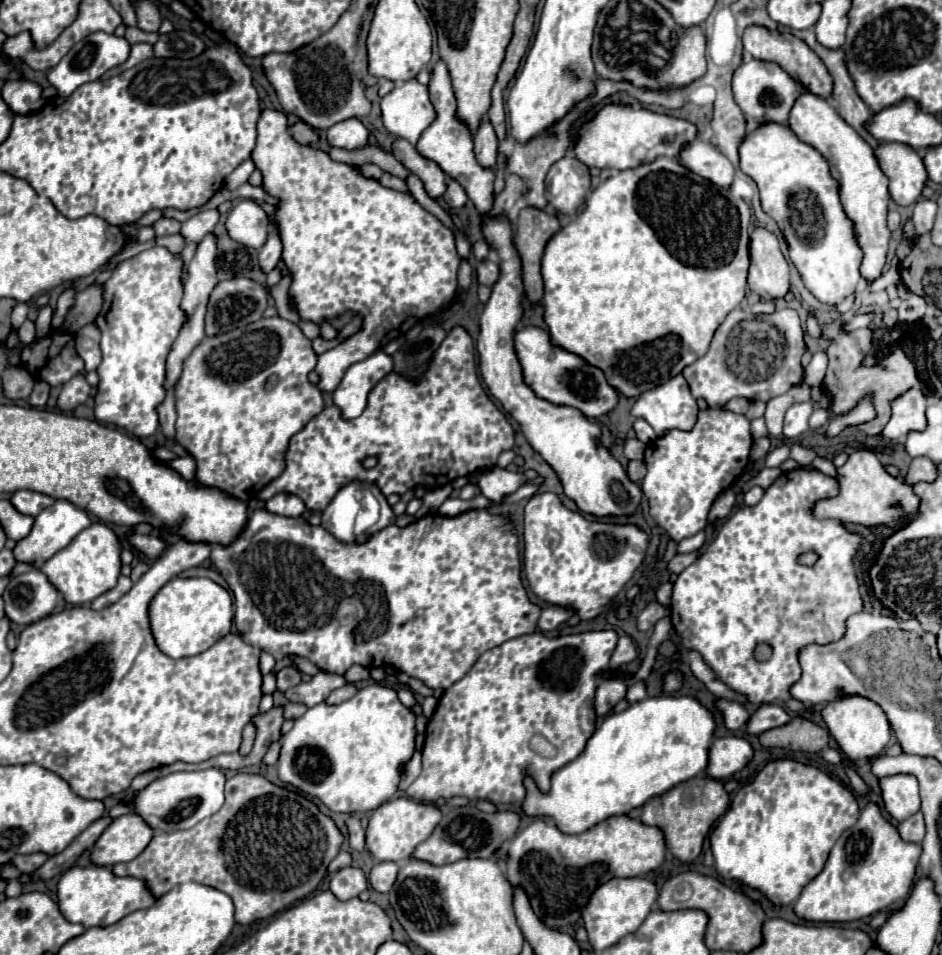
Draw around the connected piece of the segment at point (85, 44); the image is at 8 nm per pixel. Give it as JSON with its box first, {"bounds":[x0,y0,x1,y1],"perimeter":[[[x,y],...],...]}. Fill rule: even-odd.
{"bounds":[47,32,131,96],"perimeter":[[[95,32],[85,36],[81,42],[77,42],[63,58],[57,66],[53,66],[47,74],[49,82],[57,88],[59,96],[69,96],[73,94],[81,84],[85,82],[93,82],[97,78],[101,78],[107,70],[123,64],[129,58],[131,52],[131,44],[125,38],[117,38],[115,34],[105,34],[105,32]]]}

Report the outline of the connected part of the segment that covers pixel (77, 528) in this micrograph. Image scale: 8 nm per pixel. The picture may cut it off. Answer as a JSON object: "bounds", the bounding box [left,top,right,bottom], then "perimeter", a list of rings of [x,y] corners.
{"bounds":[13,500,91,566],"perimeter":[[[55,500],[53,506],[45,508],[37,518],[35,518],[35,526],[31,530],[31,534],[23,540],[17,542],[13,554],[19,562],[33,562],[35,566],[41,566],[45,560],[49,560],[53,554],[57,554],[59,550],[63,550],[81,530],[85,530],[91,524],[87,512],[75,504],[71,504],[69,500]]]}

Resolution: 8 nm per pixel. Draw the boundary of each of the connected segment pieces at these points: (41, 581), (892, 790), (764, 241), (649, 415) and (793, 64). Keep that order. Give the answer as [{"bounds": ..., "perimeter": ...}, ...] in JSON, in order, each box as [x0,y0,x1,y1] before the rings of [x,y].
[{"bounds":[3,570,57,624],"perimeter":[[[41,570],[19,574],[3,592],[5,616],[17,624],[33,624],[53,612],[57,596],[57,588]]]},{"bounds":[879,776,919,822],"perimeter":[[[887,776],[879,780],[881,794],[885,802],[885,810],[897,820],[903,822],[905,818],[919,812],[919,786],[913,776]]]},{"bounds":[749,228,789,300],"perimeter":[[[755,228],[751,234],[751,268],[749,268],[749,288],[765,300],[783,298],[789,292],[789,264],[779,250],[777,238],[765,230]]]},{"bounds":[631,374,697,436],"perimeter":[[[681,374],[641,394],[631,410],[631,414],[643,418],[657,436],[669,430],[691,430],[697,422],[697,412],[697,400],[691,396],[689,384]]]},{"bounds":[743,26,833,98],"perimeter":[[[749,26],[745,30],[745,34],[743,34],[743,46],[745,46],[745,52],[749,52],[753,58],[779,64],[793,80],[797,80],[811,94],[817,94],[821,98],[831,98],[831,92],[833,92],[831,74],[827,72],[827,68],[821,62],[821,58],[803,40],[799,40],[797,36],[771,32],[771,30],[761,28],[761,26]]]}]

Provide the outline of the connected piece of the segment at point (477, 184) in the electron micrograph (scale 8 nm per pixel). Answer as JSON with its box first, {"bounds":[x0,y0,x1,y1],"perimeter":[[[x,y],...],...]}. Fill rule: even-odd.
{"bounds":[415,60,495,214],"perimeter":[[[439,60],[435,66],[433,66],[433,72],[431,72],[431,80],[427,84],[429,88],[429,100],[435,108],[435,120],[431,122],[431,126],[421,134],[421,138],[417,140],[415,148],[417,152],[427,158],[427,160],[433,160],[439,164],[439,168],[453,180],[457,180],[463,190],[467,192],[469,200],[475,204],[477,212],[481,214],[487,214],[491,204],[493,204],[493,178],[495,178],[495,172],[493,170],[487,170],[487,168],[481,168],[475,160],[475,154],[473,154],[473,138],[471,138],[471,132],[467,130],[465,124],[461,124],[457,118],[455,118],[455,110],[457,110],[457,100],[455,100],[455,94],[453,94],[453,88],[451,88],[451,78],[449,78],[449,72],[447,72],[447,66]]]}

